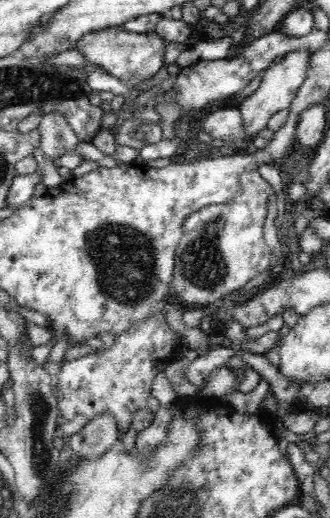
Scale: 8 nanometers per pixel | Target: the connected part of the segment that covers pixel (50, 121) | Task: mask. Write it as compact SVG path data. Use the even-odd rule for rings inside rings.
M53 110L47 112L41 120L41 124L35 128L39 130L41 136L41 150L51 156L51 160L63 156L65 152L71 152L75 148L77 142L81 142L81 138L73 132L73 128L69 126L69 120L65 118L67 114L61 110Z

